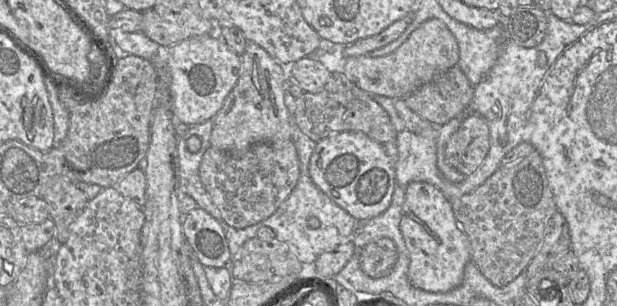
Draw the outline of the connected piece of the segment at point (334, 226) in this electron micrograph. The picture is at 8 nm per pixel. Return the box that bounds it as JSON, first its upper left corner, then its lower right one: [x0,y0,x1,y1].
[262,90,357,265]

